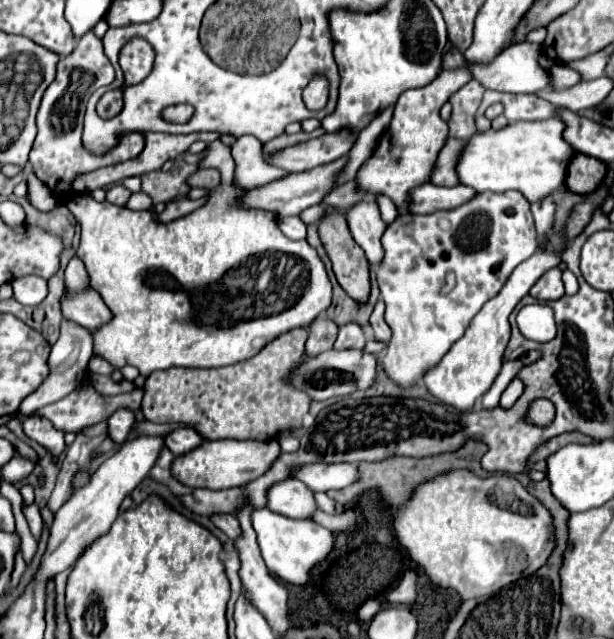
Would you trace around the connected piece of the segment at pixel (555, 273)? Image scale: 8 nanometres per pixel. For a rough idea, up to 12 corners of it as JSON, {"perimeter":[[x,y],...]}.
{"perimeter":[[560,267],[546,271],[530,295],[548,301],[564,295]]}

